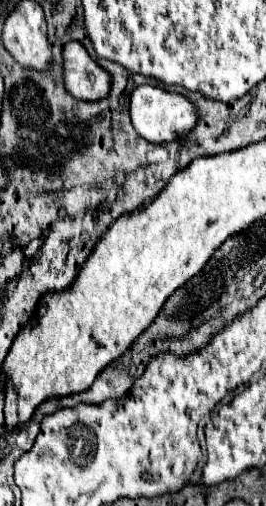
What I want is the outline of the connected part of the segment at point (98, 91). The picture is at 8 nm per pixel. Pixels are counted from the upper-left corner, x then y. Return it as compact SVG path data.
M80 41L64 45L64 83L76 99L84 101L108 97L112 87L110 73L90 57Z

